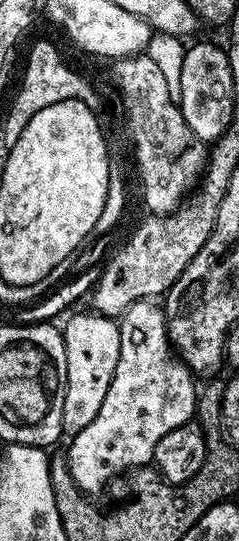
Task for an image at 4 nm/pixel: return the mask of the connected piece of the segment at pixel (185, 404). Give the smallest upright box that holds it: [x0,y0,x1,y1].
[65,299,196,494]

